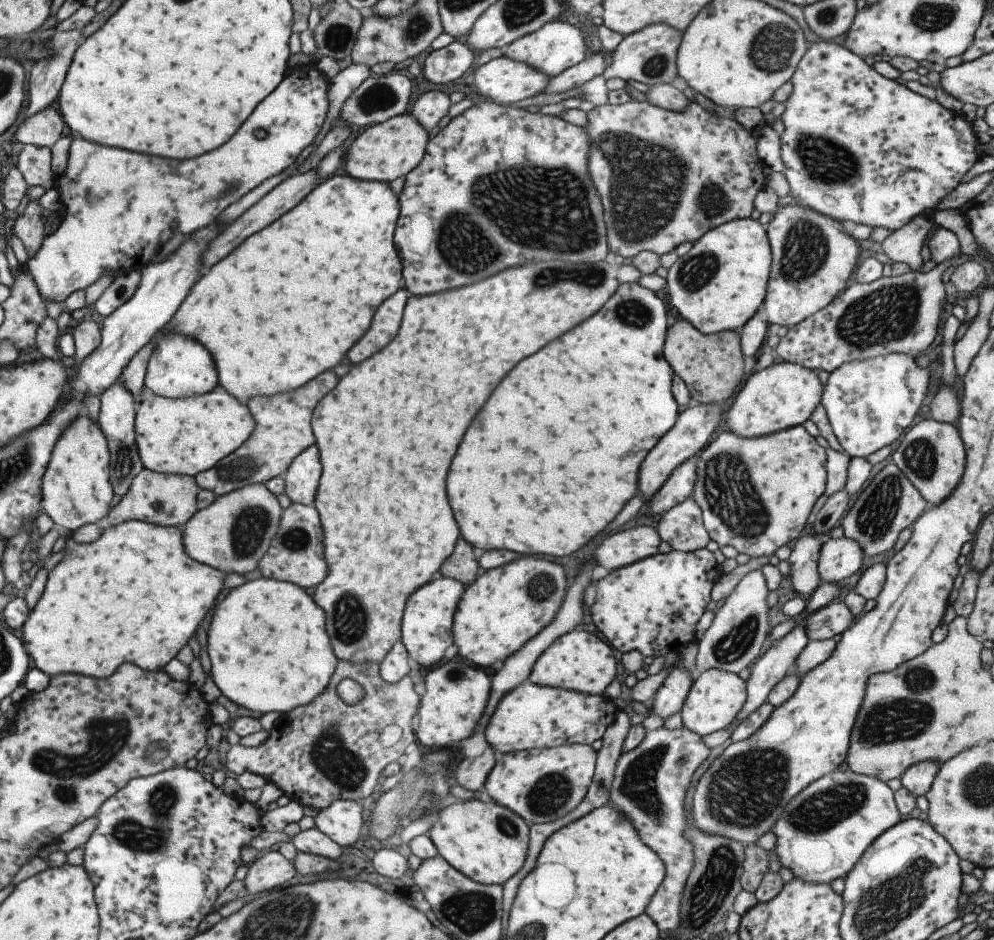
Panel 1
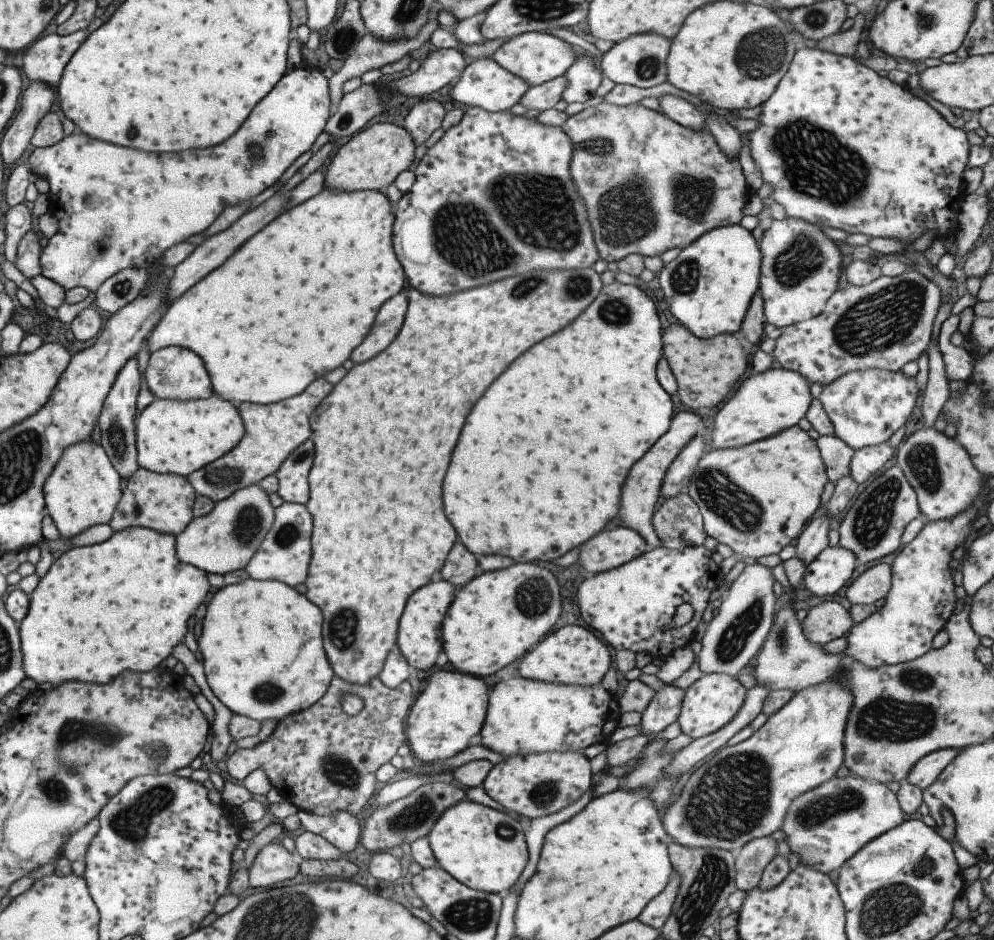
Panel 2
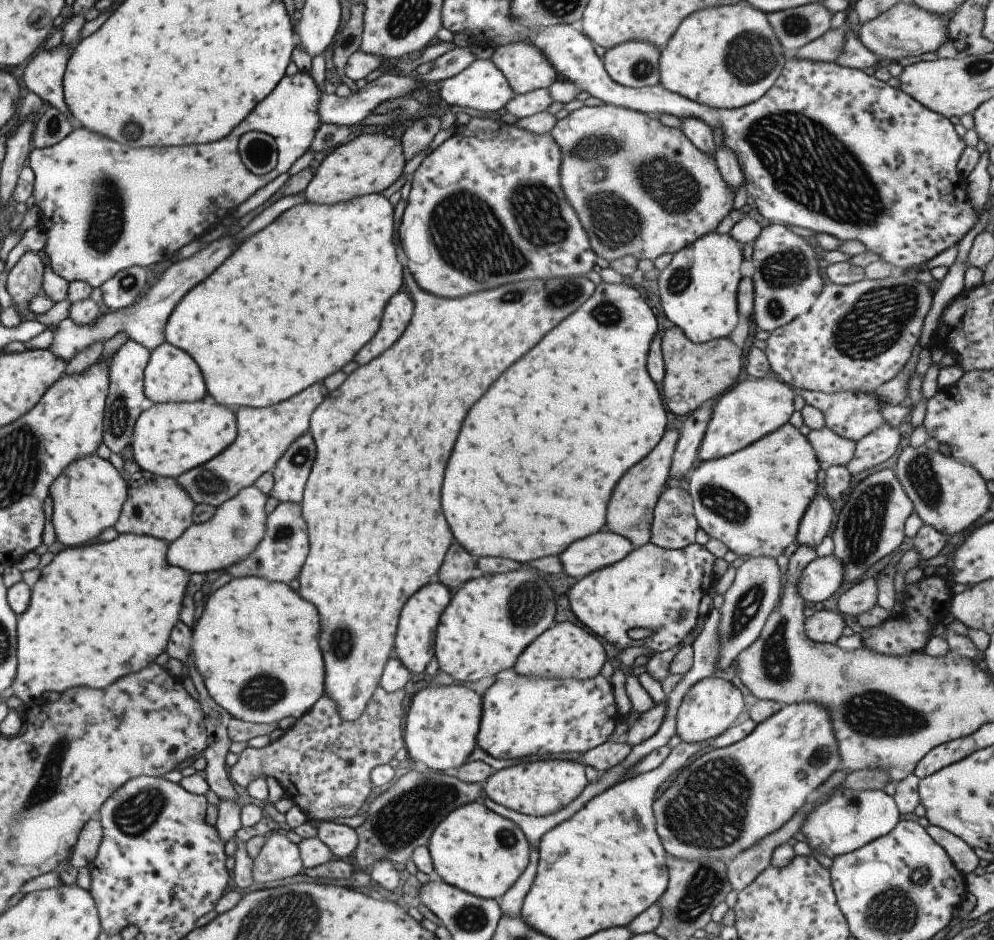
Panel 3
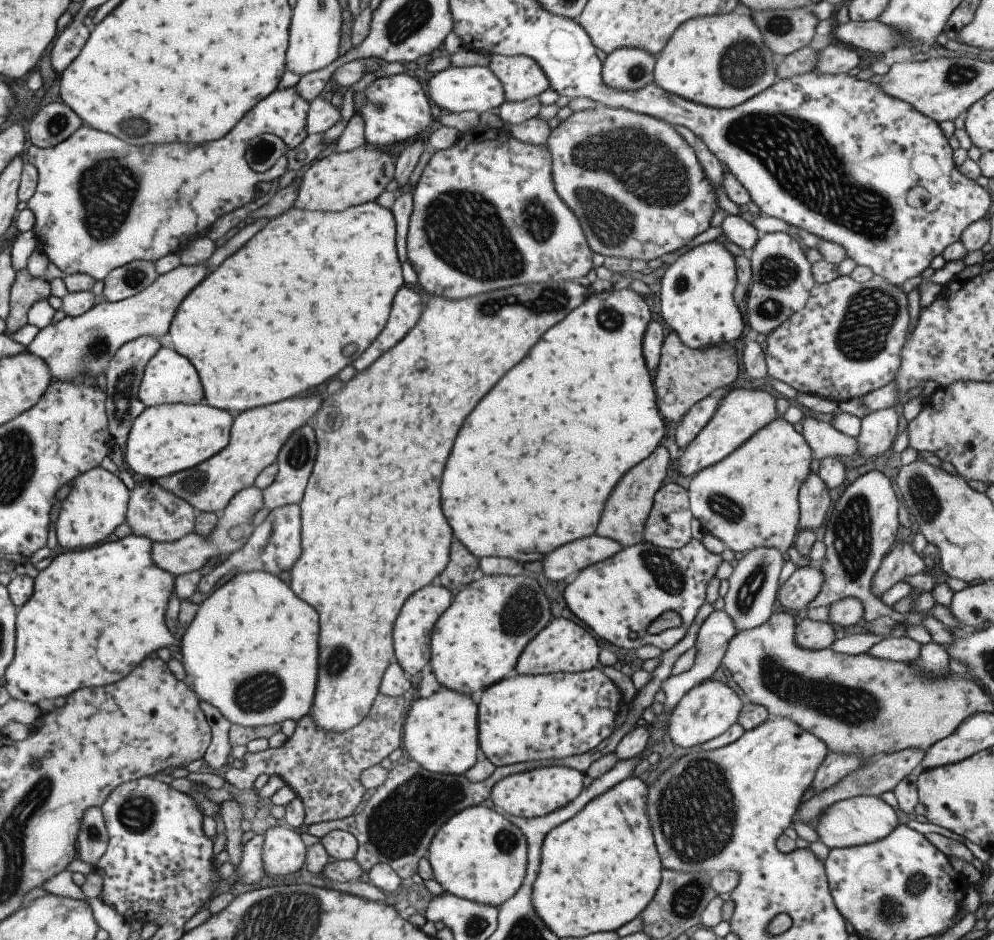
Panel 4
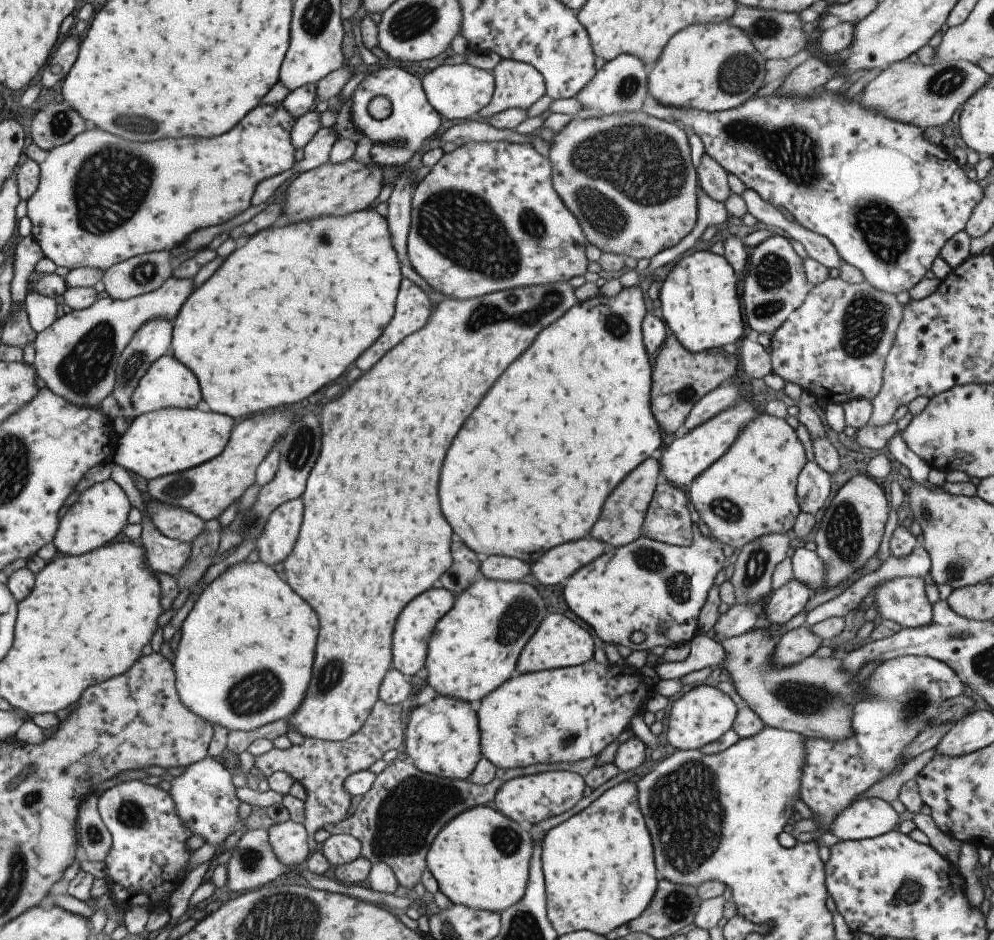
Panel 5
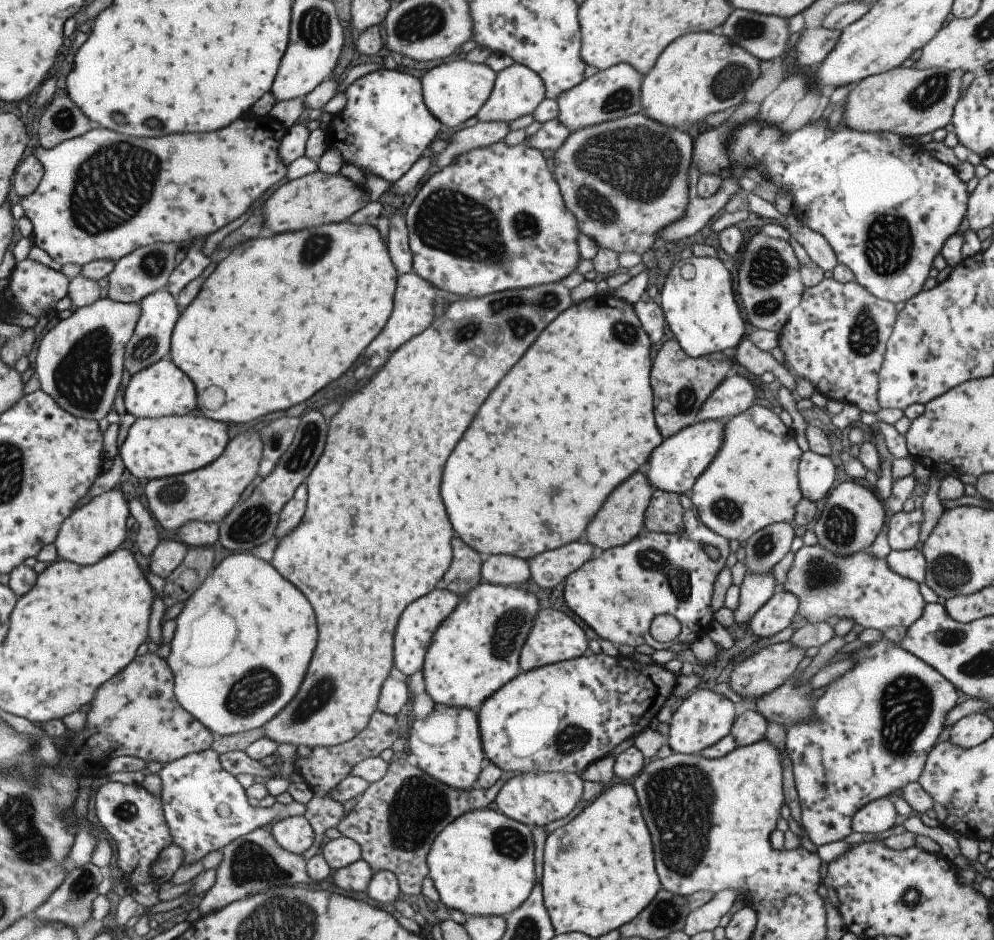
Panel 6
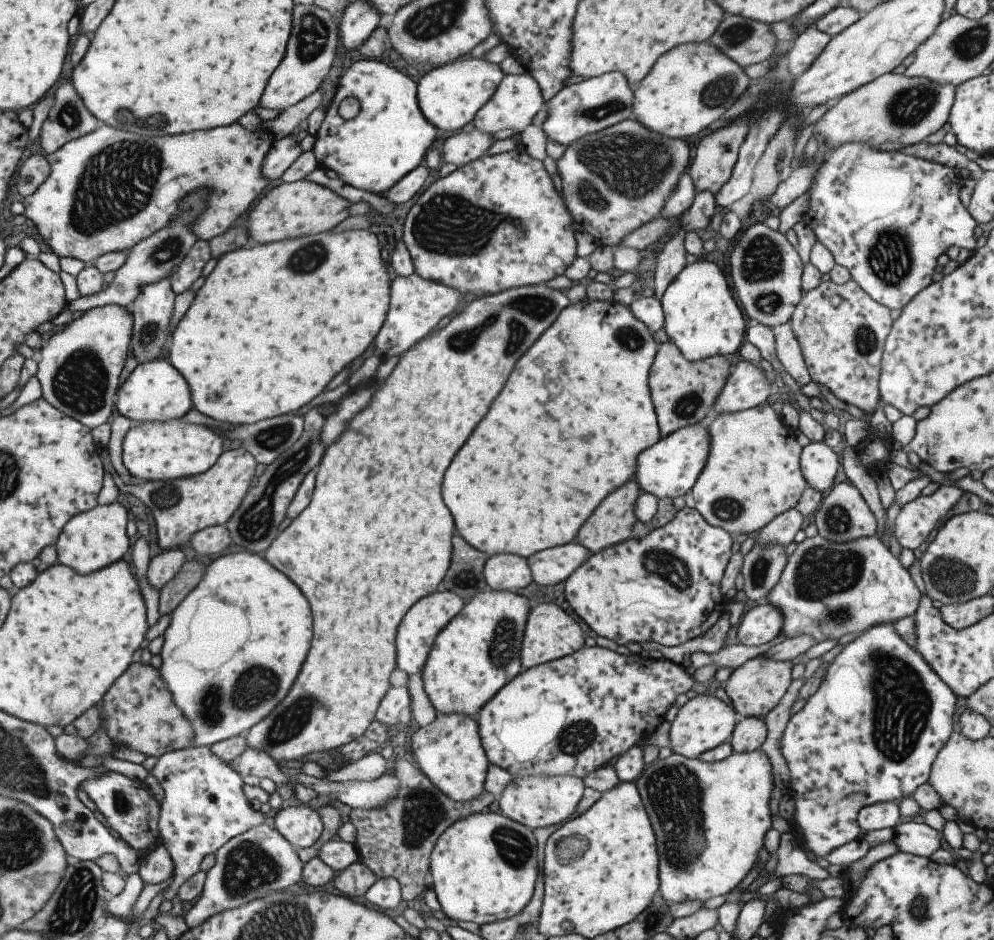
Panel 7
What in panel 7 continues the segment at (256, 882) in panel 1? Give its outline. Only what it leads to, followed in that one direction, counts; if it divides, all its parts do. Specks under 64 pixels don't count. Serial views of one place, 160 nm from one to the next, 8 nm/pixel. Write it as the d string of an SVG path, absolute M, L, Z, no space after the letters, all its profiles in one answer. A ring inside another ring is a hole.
M310 806L283 808L269 823L295 850L312 846L323 832L321 816Z

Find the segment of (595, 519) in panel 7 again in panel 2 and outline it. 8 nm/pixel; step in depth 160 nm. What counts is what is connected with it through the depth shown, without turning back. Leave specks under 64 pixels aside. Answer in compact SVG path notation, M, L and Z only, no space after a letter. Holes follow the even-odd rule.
M681 410L672 417L669 428L650 447L645 454L629 469L627 478L620 488L617 516L620 518L621 527L627 527L637 532L651 549L660 546L661 541L652 527L652 516L655 510L655 502L660 495L660 486L673 459L681 452L681 449L703 427L703 419L693 411Z

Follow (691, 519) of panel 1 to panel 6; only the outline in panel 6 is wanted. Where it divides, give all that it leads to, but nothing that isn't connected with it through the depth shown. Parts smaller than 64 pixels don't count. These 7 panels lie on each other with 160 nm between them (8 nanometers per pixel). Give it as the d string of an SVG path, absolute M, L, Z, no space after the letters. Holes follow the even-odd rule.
M653 489L644 512L643 524L649 532L676 535L683 528L683 513L677 493Z

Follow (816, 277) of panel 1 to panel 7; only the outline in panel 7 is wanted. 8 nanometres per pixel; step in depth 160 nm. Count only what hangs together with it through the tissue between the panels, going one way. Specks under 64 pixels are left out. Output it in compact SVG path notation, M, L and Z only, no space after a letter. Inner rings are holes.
M764 223L753 224L741 232L741 236L739 234L729 256L729 274L739 306L761 325L773 327L788 323L801 301L801 260L785 236L778 230L770 230Z

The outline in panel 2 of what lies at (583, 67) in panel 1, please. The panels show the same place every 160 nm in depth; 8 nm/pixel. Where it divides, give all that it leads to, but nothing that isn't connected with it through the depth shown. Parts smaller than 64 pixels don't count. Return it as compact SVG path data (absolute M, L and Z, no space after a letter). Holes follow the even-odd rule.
M561 75L543 84L529 87L519 103L526 109L539 110L539 112L553 109L553 106L561 99L561 93L566 84L566 78Z

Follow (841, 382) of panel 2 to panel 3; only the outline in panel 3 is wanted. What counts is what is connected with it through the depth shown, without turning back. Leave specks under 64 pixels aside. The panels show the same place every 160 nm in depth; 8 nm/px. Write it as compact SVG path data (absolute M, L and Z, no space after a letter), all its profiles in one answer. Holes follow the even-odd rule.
M794 390L800 394L805 404L814 406L824 416L824 426L836 435L856 443L866 434L873 432L884 422L880 413L880 402L873 391L837 391L836 393L822 393L819 391Z

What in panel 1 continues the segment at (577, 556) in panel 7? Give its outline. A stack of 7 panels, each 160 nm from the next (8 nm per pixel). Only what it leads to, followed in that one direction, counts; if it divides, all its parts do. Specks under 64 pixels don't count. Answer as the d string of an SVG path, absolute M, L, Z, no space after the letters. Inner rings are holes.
M642 525L604 538L591 553L597 565L612 571L656 555L661 541L655 529Z

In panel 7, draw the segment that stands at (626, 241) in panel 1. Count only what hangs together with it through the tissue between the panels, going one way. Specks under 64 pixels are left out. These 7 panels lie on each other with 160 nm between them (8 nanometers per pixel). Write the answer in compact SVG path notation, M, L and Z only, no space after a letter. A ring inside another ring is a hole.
M631 119L579 138L577 142L564 148L563 155L555 161L555 164L556 173L561 180L562 202L571 219L579 226L589 226L581 230L589 232L597 245L617 248L619 242L629 232L636 230L645 222L650 222L659 214L665 200L671 196L683 174L687 162L689 162L689 150L684 141L649 132L635 119Z

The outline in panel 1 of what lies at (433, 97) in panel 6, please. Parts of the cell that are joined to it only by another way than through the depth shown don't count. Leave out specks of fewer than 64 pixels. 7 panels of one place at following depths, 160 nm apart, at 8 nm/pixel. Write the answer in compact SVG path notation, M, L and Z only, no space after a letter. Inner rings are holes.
M502 54L498 58L494 55L490 61L475 69L473 80L469 84L475 86L475 92L485 96L487 100L497 104L511 105L513 102L519 102L523 98L531 98L531 96L543 92L549 79L550 76L541 73L540 70L534 69L524 62L511 60Z

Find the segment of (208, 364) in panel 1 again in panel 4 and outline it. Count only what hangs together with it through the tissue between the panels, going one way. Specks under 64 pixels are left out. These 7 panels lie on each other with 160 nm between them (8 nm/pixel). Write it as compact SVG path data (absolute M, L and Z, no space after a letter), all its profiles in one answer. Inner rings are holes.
M160 346L144 366L137 396L145 407L152 407L165 403L197 404L204 394L199 375L193 365L173 349Z

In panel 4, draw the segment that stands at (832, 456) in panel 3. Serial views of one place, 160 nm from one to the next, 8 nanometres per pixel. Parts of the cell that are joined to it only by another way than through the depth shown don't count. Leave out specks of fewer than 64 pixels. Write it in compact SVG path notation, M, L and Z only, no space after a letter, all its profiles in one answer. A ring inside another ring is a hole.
M813 416L802 420L802 435L809 446L812 458L823 460L827 457L843 458L856 452L856 441L839 431L828 422L819 421Z

